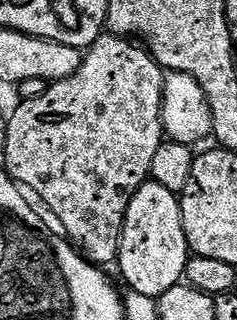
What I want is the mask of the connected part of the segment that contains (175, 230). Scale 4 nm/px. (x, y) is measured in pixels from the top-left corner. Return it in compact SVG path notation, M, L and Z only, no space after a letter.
M153 179L143 181L142 186L130 196L122 220L122 234L118 236L116 265L122 268L123 279L130 284L129 288L133 292L157 299L183 280L187 260L188 246L182 226L182 202L179 194L168 191L168 187L160 187L160 183L156 183Z

